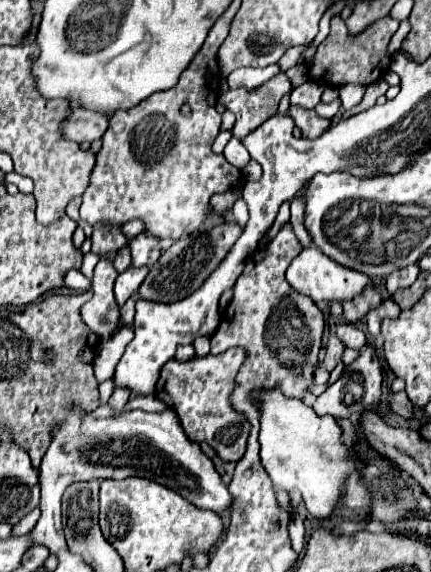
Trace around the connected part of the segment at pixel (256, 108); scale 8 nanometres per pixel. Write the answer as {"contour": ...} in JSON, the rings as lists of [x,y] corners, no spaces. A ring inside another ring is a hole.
{"contour":[[[279,73],[265,81],[257,89],[233,89],[219,97],[219,101],[235,113],[237,123],[233,127],[233,135],[243,139],[251,129],[257,129],[269,117],[277,113],[277,105],[281,97],[291,91],[291,82],[285,73]]]}

